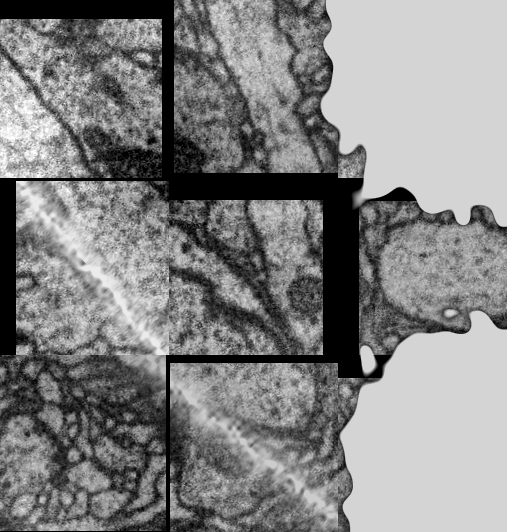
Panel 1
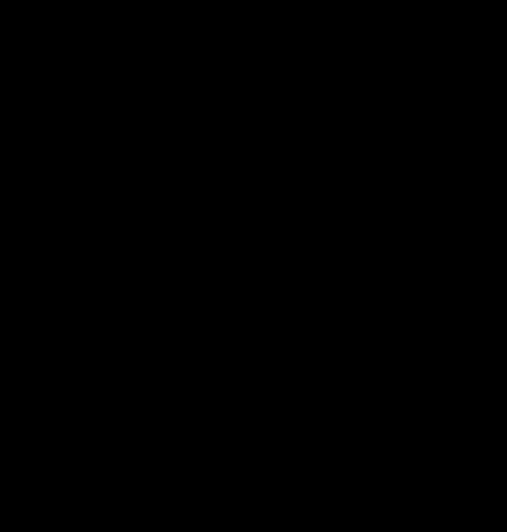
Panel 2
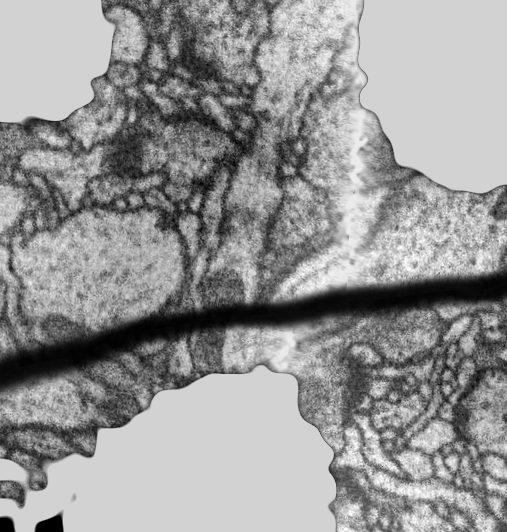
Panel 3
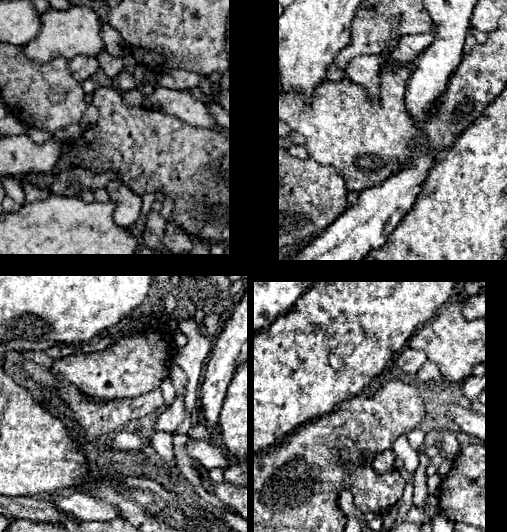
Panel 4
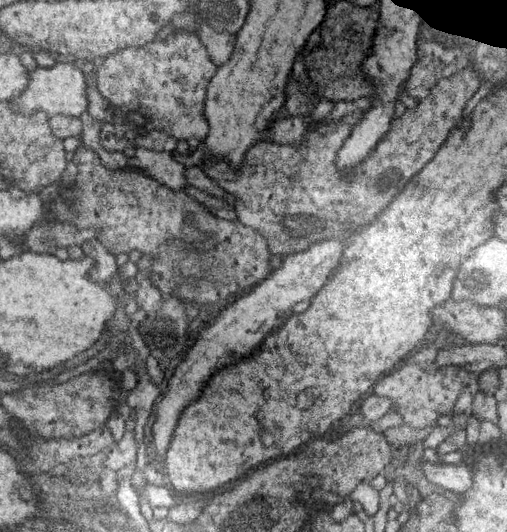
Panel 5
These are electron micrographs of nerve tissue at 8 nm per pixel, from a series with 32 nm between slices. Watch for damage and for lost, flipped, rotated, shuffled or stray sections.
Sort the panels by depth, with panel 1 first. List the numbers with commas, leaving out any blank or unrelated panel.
1, 3, 5, 4

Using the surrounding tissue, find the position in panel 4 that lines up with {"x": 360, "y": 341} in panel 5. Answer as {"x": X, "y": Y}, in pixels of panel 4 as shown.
{"x": 392, "y": 296}

